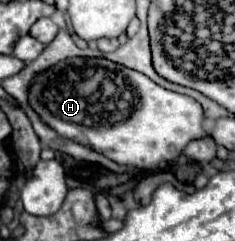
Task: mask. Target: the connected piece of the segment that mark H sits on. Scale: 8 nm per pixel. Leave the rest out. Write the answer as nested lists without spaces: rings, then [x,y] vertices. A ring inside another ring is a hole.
[[[105,58],[61,60],[59,64],[35,76],[29,92],[29,102],[35,108],[35,112],[43,118],[43,122],[47,122],[59,136],[89,146],[91,150],[107,156],[117,164],[149,172],[155,172],[155,168],[171,164],[193,138],[205,138],[207,134],[207,130],[203,128],[205,112],[197,100],[165,90],[153,80],[149,80],[145,74],[109,62]]]

